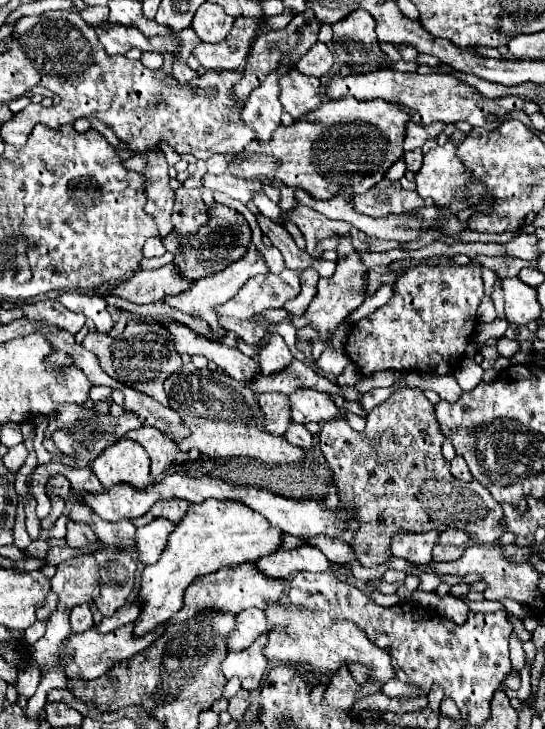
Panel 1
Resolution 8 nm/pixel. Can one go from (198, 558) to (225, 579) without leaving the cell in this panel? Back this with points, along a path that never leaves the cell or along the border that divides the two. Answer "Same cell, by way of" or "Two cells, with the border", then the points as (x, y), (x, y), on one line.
Two cells, with the border (170, 621), (184, 607), (185, 591), (198, 578), (208, 574), (215, 574), (223, 569), (235, 568), (245, 563), (253, 563)

